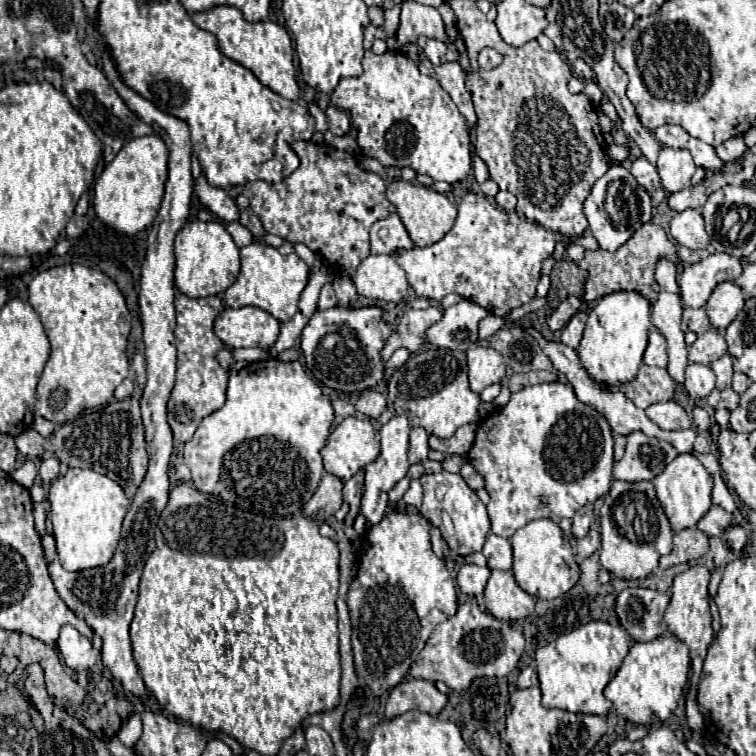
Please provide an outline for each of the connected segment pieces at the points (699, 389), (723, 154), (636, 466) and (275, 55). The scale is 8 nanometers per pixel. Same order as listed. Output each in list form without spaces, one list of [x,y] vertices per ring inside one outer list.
[[[688,364],[686,366],[684,388],[694,402],[706,398],[706,394],[710,394],[714,390],[714,372],[712,372],[712,368],[706,366],[706,364]]]
[[[734,136],[716,148],[716,154],[722,162],[732,162],[732,160],[740,158],[744,152],[746,152],[746,144],[744,144],[742,136]]]
[[[642,432],[628,434],[624,458],[614,464],[614,478],[628,480],[628,482],[640,482],[640,480],[652,480],[654,476],[658,476],[664,470],[664,466],[666,466],[664,462],[660,462],[660,466],[656,466],[656,468],[650,468],[646,464],[646,460],[640,454],[642,444],[650,444],[652,448],[660,450],[660,444],[658,444],[656,438],[648,438]]]
[[[214,6],[204,12],[194,12],[192,22],[202,30],[210,30],[220,44],[222,54],[248,68],[264,86],[282,98],[298,100],[298,84],[294,67],[293,42],[288,32],[276,22],[248,22],[234,6]]]

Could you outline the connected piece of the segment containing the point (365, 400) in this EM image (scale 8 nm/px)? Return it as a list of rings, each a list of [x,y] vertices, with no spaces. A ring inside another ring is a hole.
[[[364,390],[356,400],[356,410],[370,418],[378,418],[386,410],[386,396],[376,390]]]

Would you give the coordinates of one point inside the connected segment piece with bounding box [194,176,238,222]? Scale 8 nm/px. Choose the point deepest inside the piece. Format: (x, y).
(216, 200)

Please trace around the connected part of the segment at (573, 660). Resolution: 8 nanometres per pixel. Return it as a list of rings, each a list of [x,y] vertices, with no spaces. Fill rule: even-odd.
[[[592,620],[572,632],[560,634],[556,640],[536,650],[536,670],[540,678],[542,706],[596,716],[612,714],[614,704],[602,694],[602,690],[618,672],[618,666],[628,654],[632,642],[634,640],[622,626]]]

